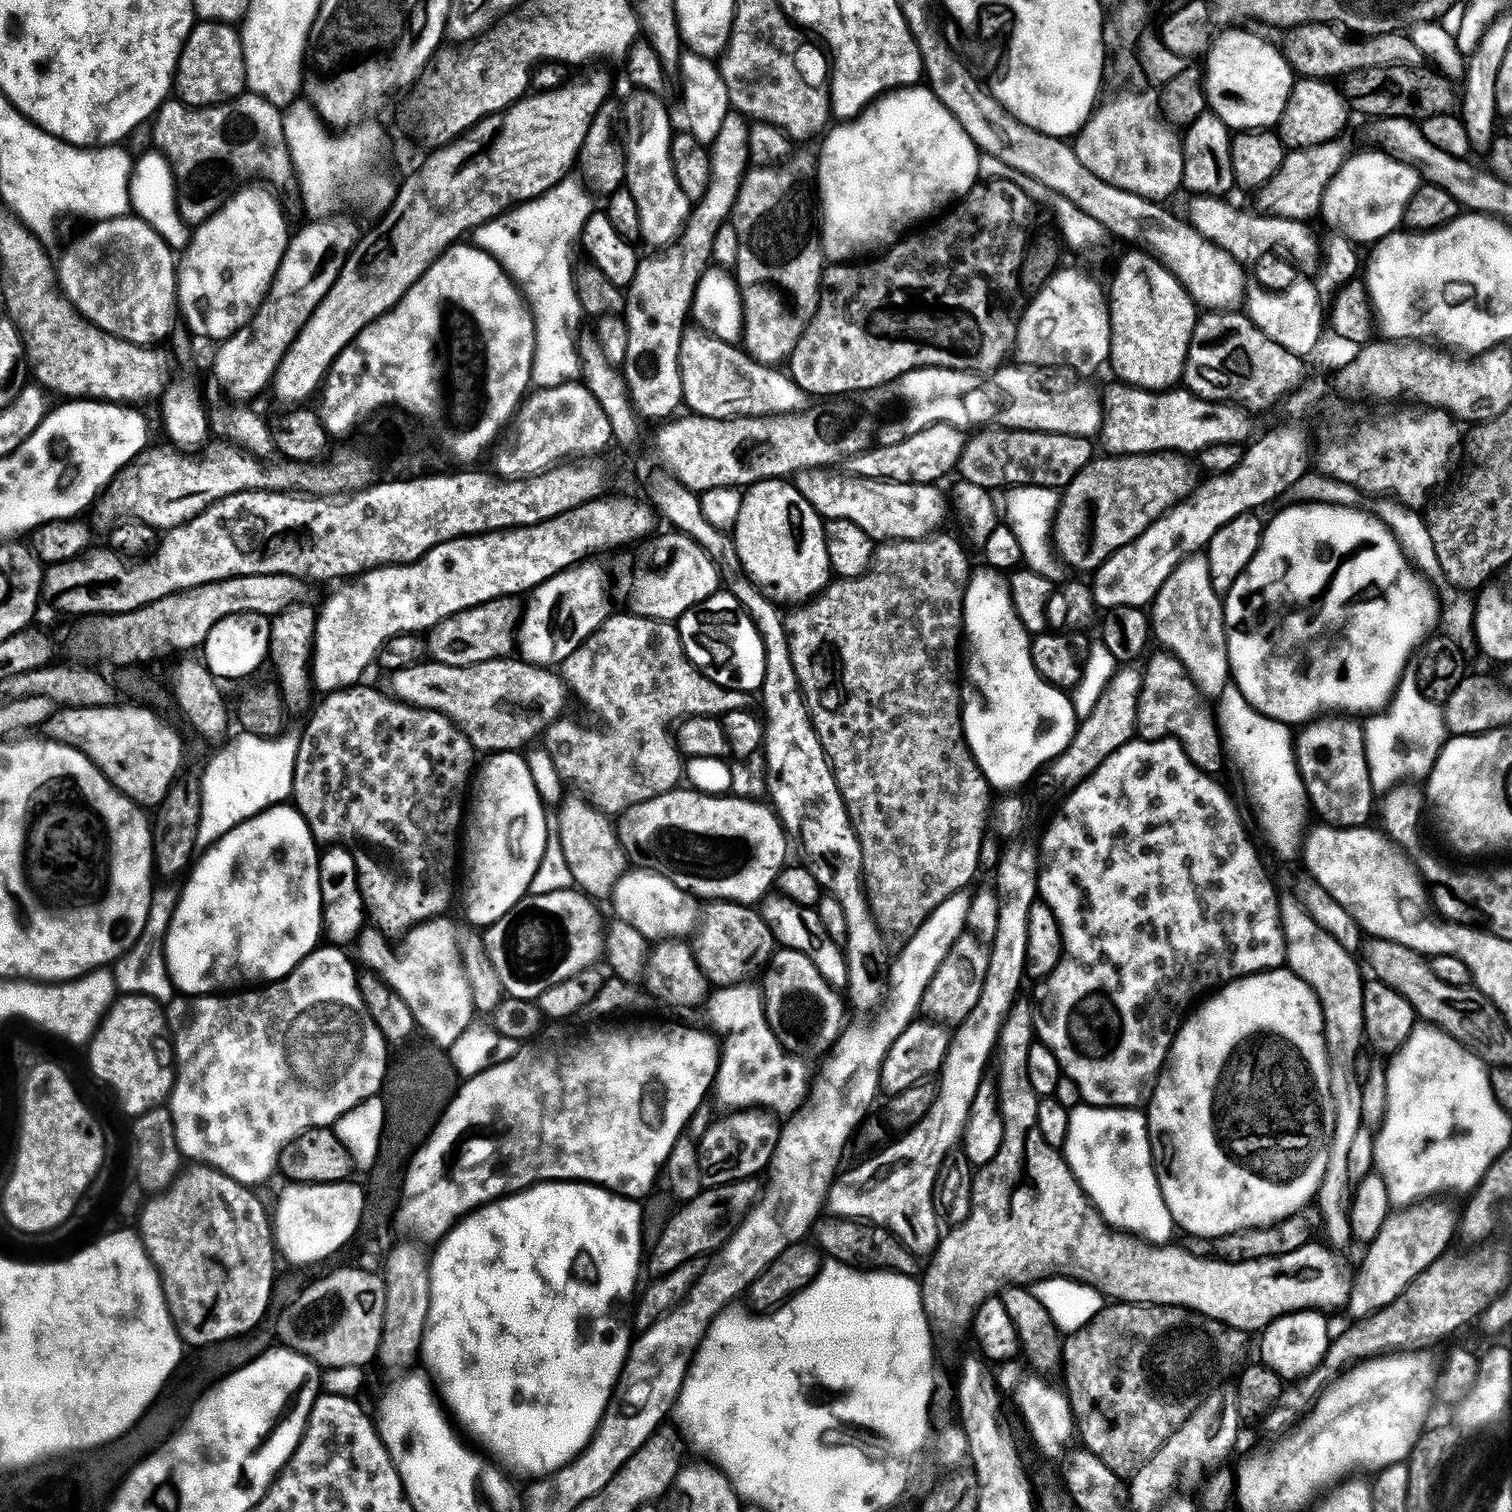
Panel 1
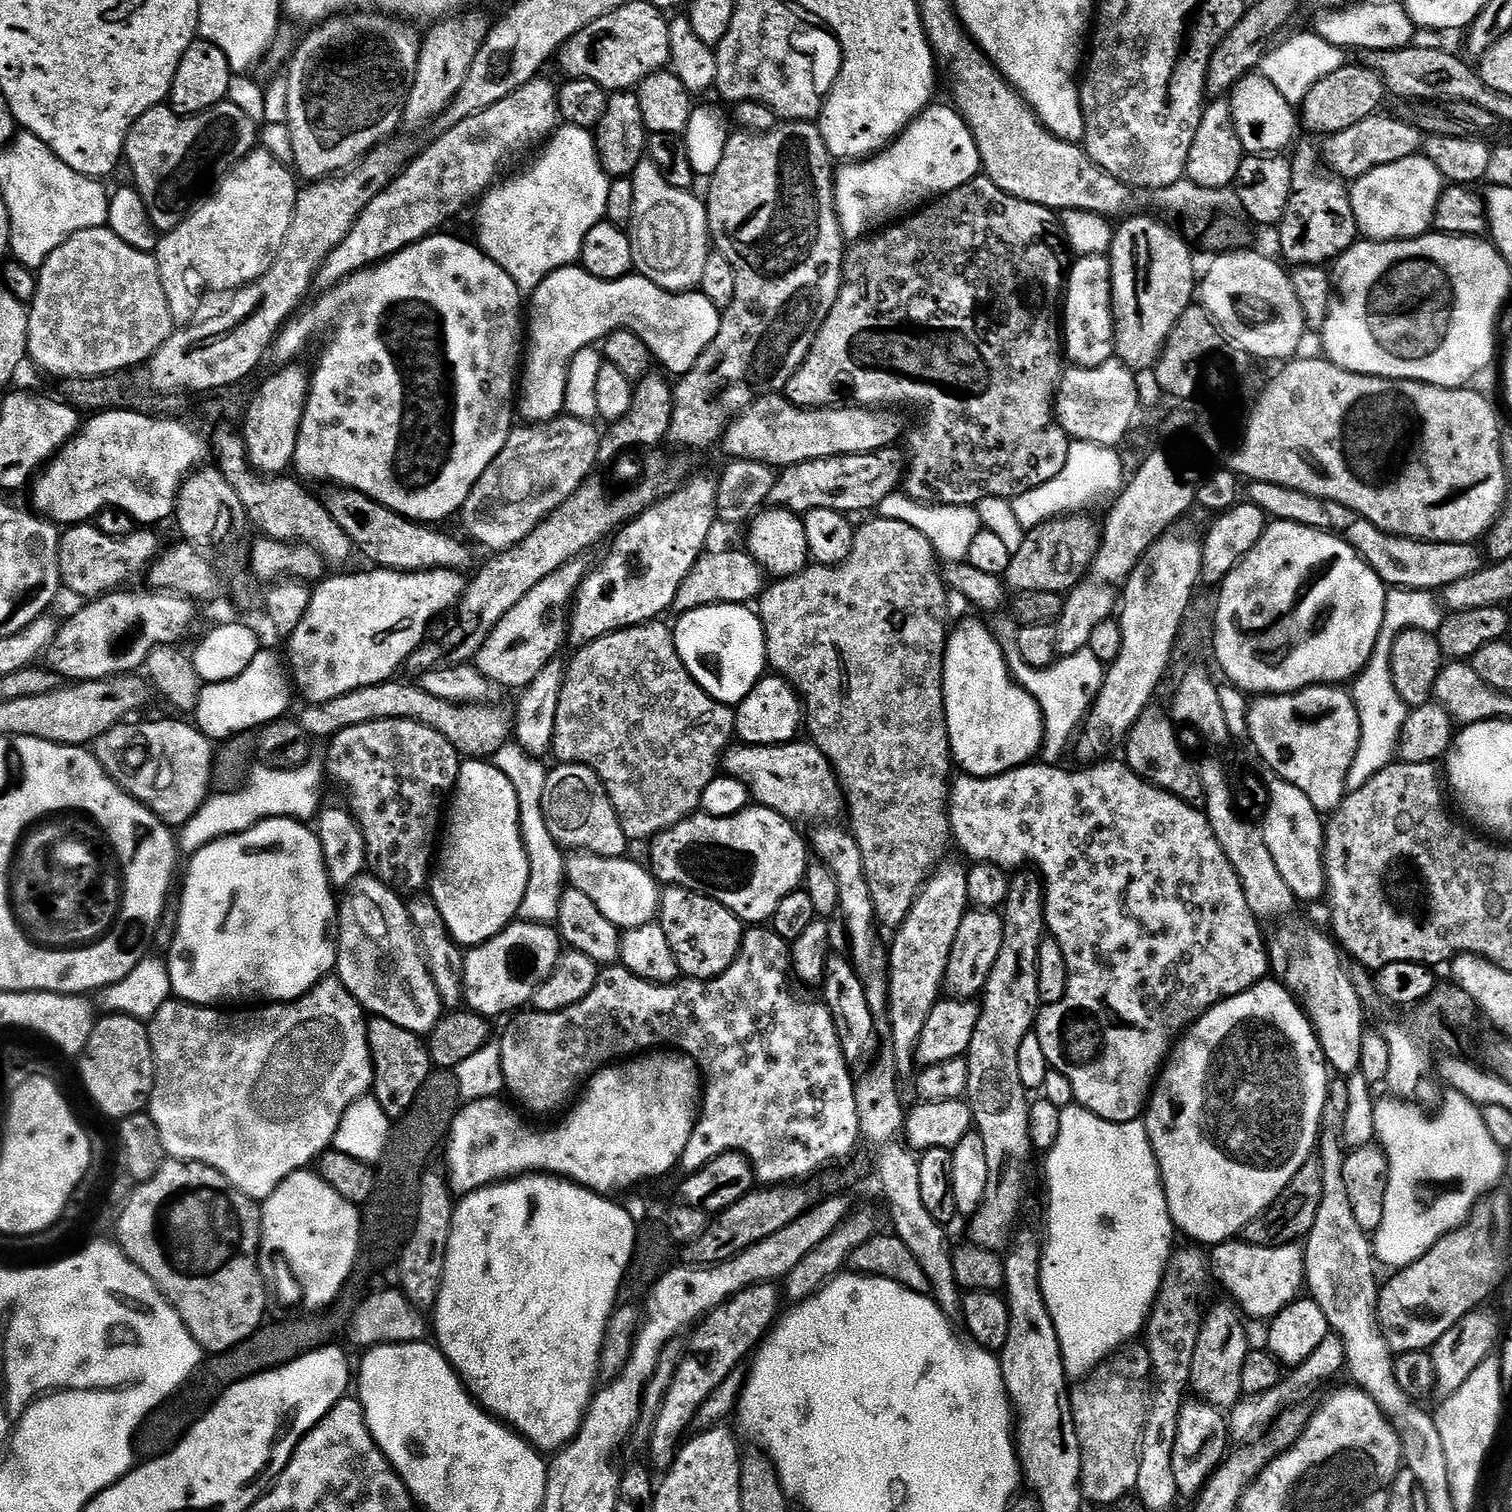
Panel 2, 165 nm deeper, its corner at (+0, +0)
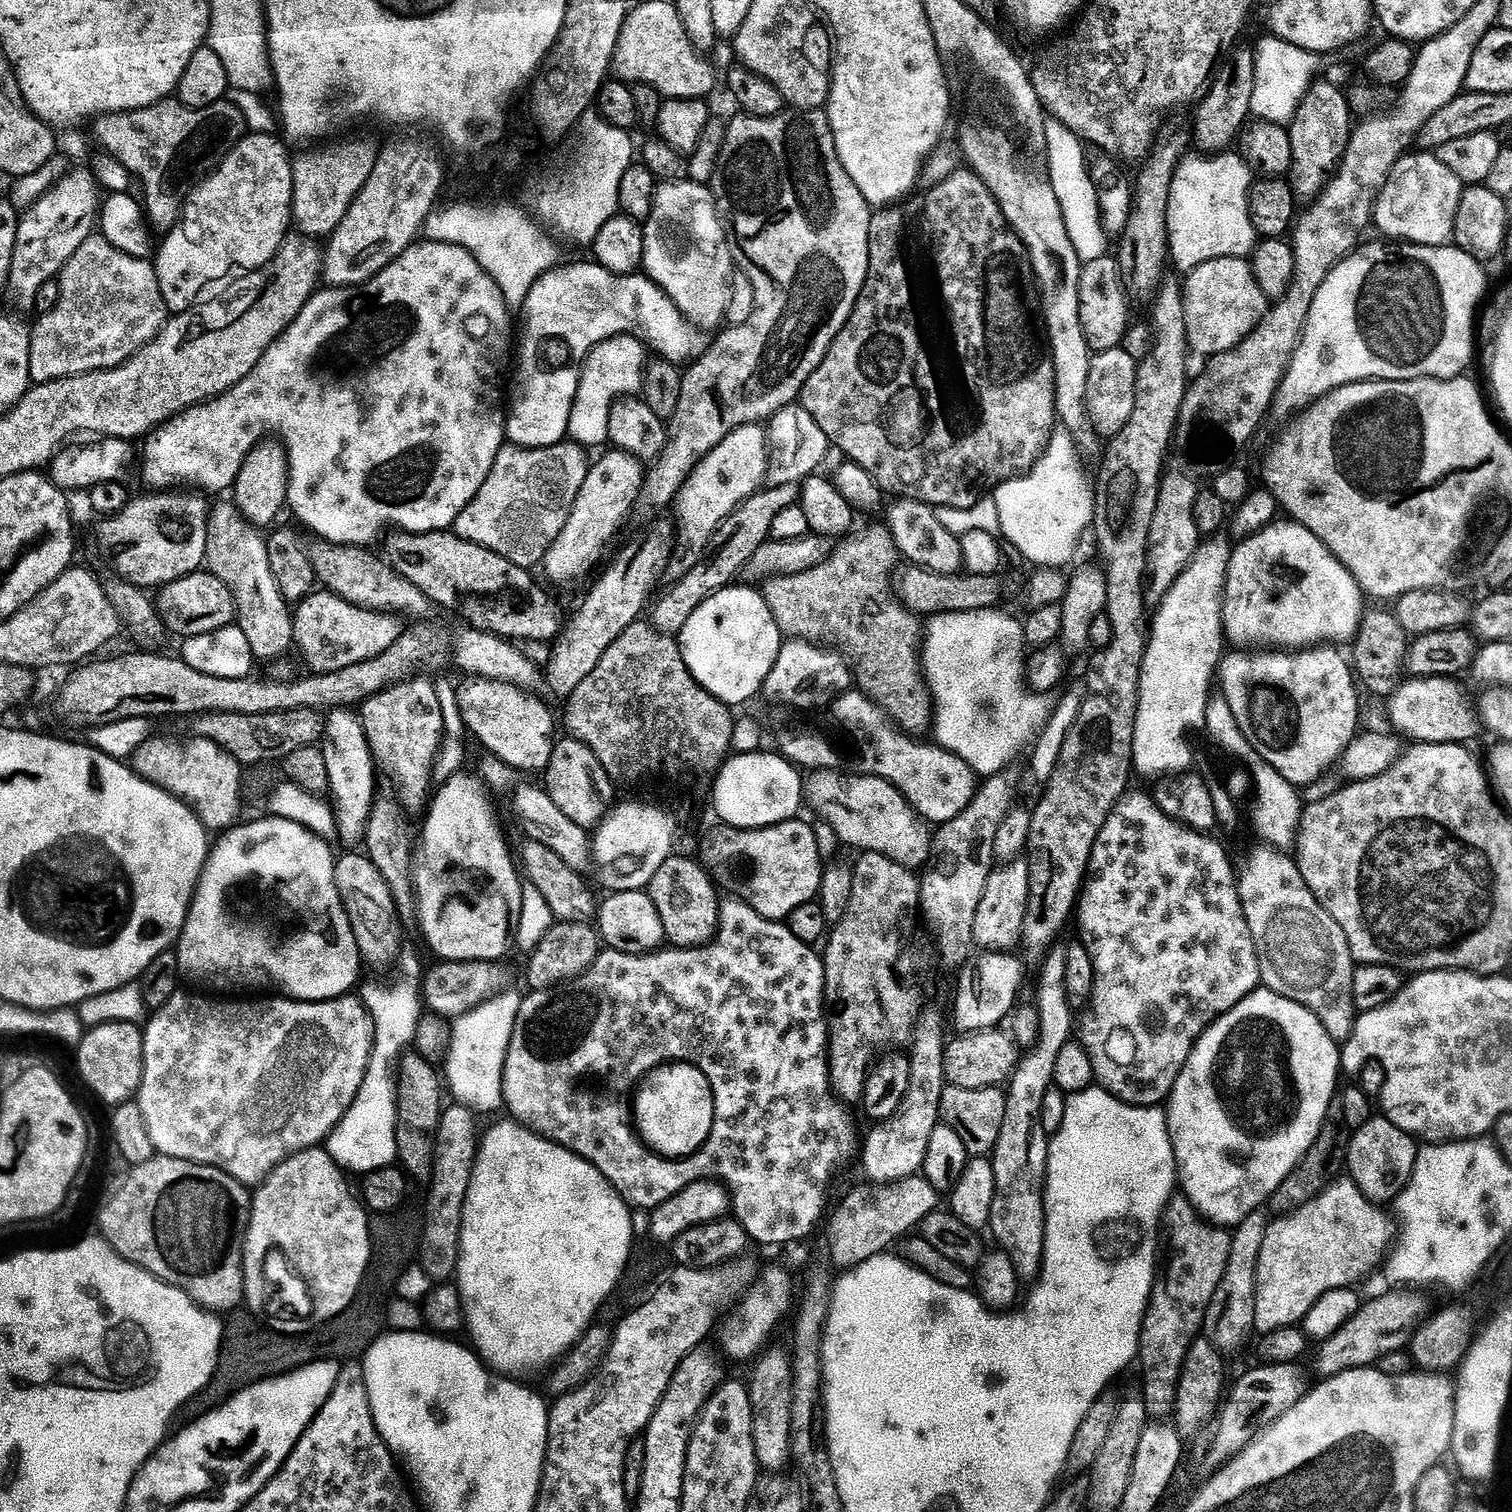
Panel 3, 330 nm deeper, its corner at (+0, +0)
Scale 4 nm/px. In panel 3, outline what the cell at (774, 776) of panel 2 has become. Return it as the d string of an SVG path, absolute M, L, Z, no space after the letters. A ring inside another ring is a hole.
M813 771L806 780L806 796L809 801L813 800L813 802L816 803L818 807L824 808L823 815L826 817L829 823L834 826L834 833L836 833L841 845L846 846L846 844L849 844L850 847L856 848L855 850L859 850L860 852L877 852L886 858L890 858L894 862L898 862L903 866L903 868L920 870L920 867L922 867L923 864L927 862L927 860L929 863L930 857L934 852L934 840L930 835L930 832L928 836L927 830L929 831L929 829L926 827L925 821L921 820L920 817L917 816L916 811L914 811L914 809L908 805L908 800L906 797L901 792L899 792L895 786L886 782L885 780L882 780L877 776L855 776L841 774L839 771Z

